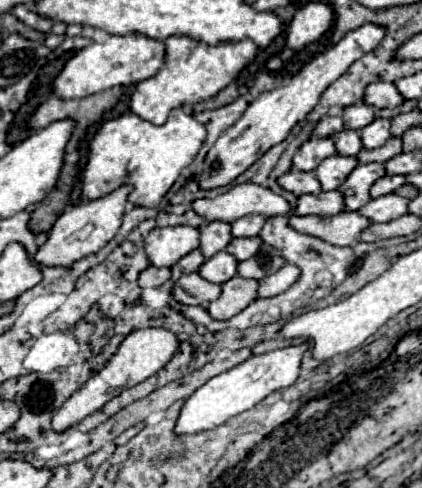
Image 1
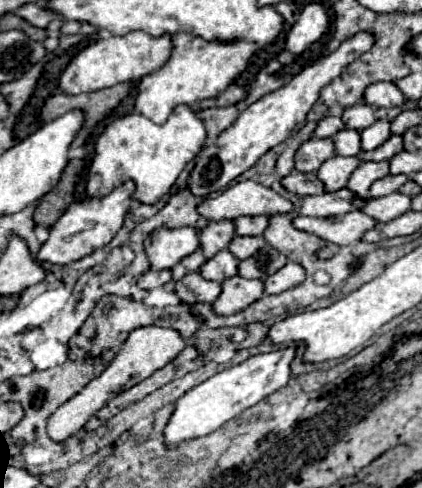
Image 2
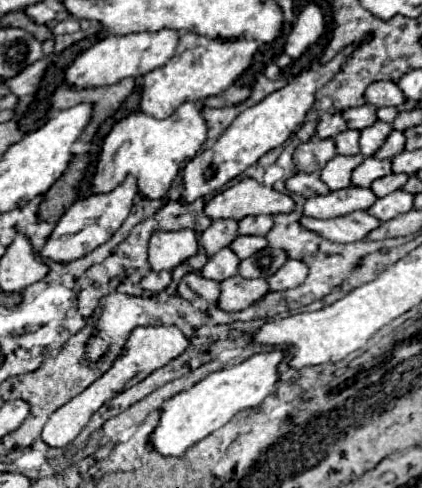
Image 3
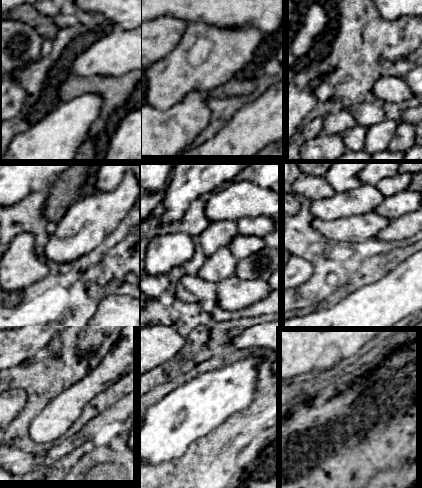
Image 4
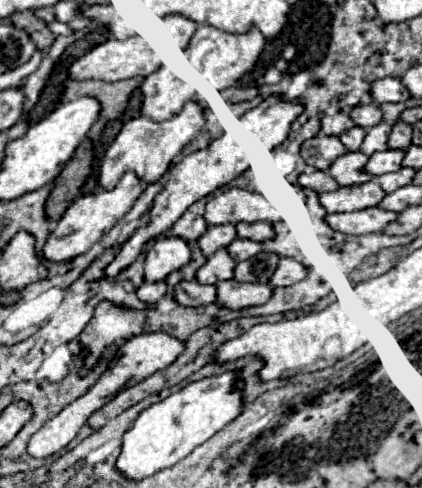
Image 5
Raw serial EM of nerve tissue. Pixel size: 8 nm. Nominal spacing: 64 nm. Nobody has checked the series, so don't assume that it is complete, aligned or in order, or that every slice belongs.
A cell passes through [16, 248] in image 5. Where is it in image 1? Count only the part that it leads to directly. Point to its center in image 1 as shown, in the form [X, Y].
[14, 274]

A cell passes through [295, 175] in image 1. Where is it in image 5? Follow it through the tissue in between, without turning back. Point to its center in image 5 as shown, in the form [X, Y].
[320, 181]

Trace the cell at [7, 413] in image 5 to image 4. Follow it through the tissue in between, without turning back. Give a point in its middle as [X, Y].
[9, 406]

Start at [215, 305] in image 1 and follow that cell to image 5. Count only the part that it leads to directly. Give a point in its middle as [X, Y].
[232, 295]

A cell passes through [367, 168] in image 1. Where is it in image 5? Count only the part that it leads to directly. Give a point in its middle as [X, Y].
[381, 163]

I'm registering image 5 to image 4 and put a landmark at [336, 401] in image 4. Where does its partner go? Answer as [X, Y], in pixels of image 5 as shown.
[334, 402]

